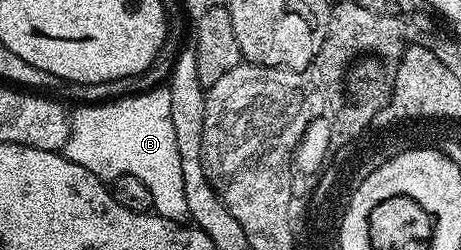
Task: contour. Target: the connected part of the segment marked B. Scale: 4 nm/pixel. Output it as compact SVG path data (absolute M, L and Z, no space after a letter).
M166 87L151 89L148 93L137 94L136 97L123 97L120 101L109 102L108 105L83 105L76 113L72 112L70 118L71 134L61 150L64 157L77 163L77 167L85 167L85 171L93 171L93 175L97 175L105 183L113 182L121 175L137 175L137 179L141 179L141 183L145 183L145 187L149 187L149 195L153 195L151 208L158 216L180 223L188 220L189 203L185 203L185 186L181 176L181 155L177 155L177 138L173 136L173 119L169 119L169 91Z

